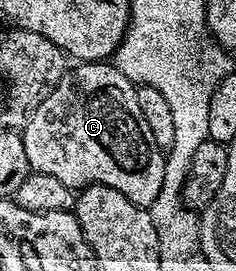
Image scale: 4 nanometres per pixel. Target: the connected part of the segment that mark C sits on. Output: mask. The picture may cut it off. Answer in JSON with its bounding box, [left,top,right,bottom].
[22,60,166,208]

